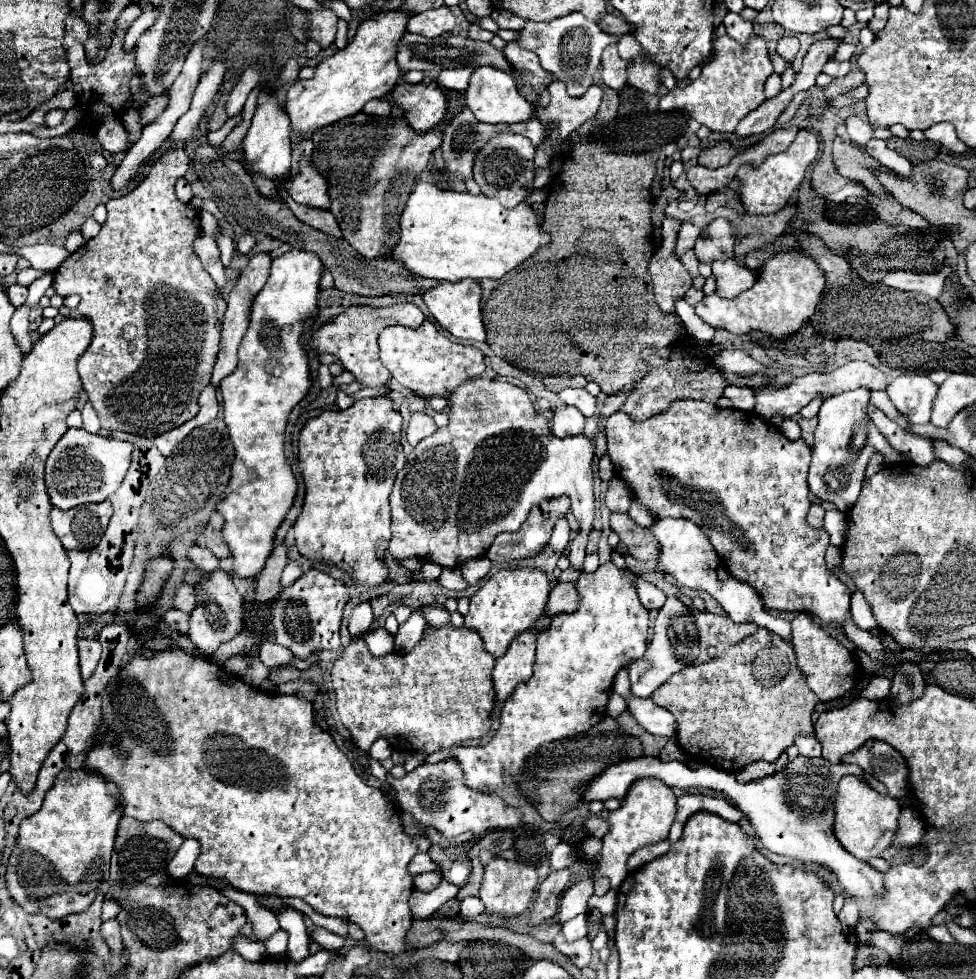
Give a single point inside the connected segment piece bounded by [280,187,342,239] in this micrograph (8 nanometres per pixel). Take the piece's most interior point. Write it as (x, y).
(324, 221)

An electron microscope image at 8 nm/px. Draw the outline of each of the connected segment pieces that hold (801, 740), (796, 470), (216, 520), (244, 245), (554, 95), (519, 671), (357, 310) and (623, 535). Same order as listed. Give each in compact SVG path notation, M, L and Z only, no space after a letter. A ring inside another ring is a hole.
M814 732L808 737L802 737L802 735L796 737L796 747L802 757L817 758L821 756L822 748Z
M694 399L674 401L668 413L654 415L642 423L636 423L626 413L616 411L608 417L606 437L608 455L618 477L632 487L634 495L648 507L648 511L658 519L686 517L694 521L704 535L708 535L728 573L754 587L766 609L816 615L822 619L824 627L844 629L842 633L872 661L880 661L892 673L898 671L898 665L892 661L892 653L882 645L882 641L852 623L852 593L836 575L830 573L824 561L826 547L830 545L828 533L824 529L812 529L806 523L810 447L804 439L786 439L778 427L756 413L720 409L712 403ZM734 531L738 531L742 539L732 539Z
M214 513L210 519L210 525L204 529L204 533L198 539L198 545L210 549L218 559L230 557L230 549L222 541L222 527L224 527L224 517L220 513Z
M240 235L240 237L236 239L236 251L242 253L242 255L248 255L248 253L252 251L254 243L256 243L256 239L254 239L252 235Z
M554 81L550 85L550 105L544 109L536 109L536 117L542 123L556 123L560 129L560 139L568 139L568 135L596 115L600 101L604 97L604 87L592 85L584 97L568 97L562 81Z
M530 627L528 631L520 633L508 647L506 655L496 661L494 667L494 687L496 687L496 701L502 703L514 687L522 681L526 681L532 675L534 665L534 651L536 651L536 639L544 631L542 627Z
M400 303L392 307L372 309L372 307L350 307L346 313L338 315L334 321L322 325L314 337L308 341L308 347L316 353L332 353L336 355L344 369L350 371L358 383L364 387L382 387L388 385L390 373L378 359L378 335L384 327L390 325L406 325L406 327L420 327L424 323L422 311L412 303Z
M612 513L610 529L620 537L632 557L644 561L658 559L660 543L656 543L656 537L646 527L640 527L634 519L630 519L628 513Z

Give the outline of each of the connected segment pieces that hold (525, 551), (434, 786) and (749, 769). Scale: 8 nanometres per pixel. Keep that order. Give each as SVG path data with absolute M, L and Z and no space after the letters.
M566 495L542 501L532 507L532 513L524 521L522 529L516 533L500 533L486 557L492 563L514 561L538 555L552 535L552 529L560 517L566 517L570 511L570 499Z
M448 759L436 765L420 765L412 773L402 779L388 777L388 783L396 791L396 799L402 811L412 813L414 819L420 821L422 827L436 827L444 837L454 839L462 833L472 833L474 839L484 837L488 831L494 829L514 829L522 825L522 813L518 809L508 807L500 797L480 795L464 785L462 769L456 761Z
M756 761L756 763L750 763L750 765L746 765L742 771L738 771L736 773L736 779L738 781L746 781L746 779L762 779L762 777L768 777L768 775L774 775L774 773L778 773L780 771L780 767L778 767L778 763L764 763L764 761Z

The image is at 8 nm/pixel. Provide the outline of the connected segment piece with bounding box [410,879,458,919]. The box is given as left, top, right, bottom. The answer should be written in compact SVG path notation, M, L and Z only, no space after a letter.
M442 880L440 885L430 891L430 893L420 893L420 891L412 891L410 895L410 909L412 909L412 917L414 919L428 919L430 915L434 915L446 901L454 899L458 893L458 887Z

